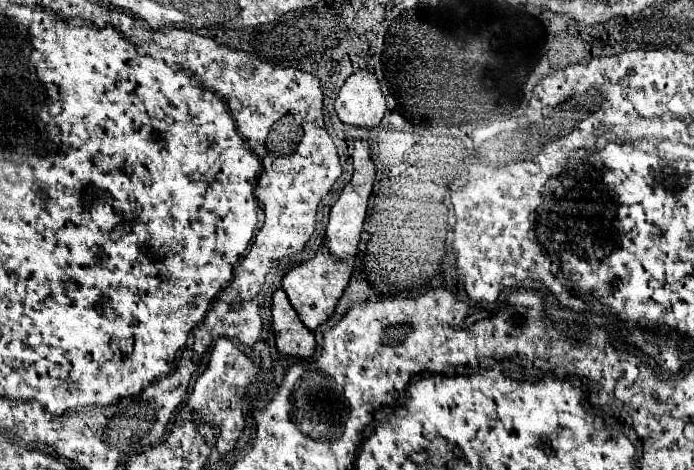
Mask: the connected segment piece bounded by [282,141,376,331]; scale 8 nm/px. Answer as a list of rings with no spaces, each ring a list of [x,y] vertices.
[[[356,141],[352,159],[354,159],[354,175],[352,175],[350,185],[344,187],[338,201],[330,209],[330,219],[328,219],[328,227],[326,227],[324,245],[320,247],[320,251],[310,261],[294,267],[282,281],[282,289],[286,291],[292,307],[296,309],[300,321],[310,331],[314,331],[318,325],[322,325],[334,313],[336,303],[342,297],[342,293],[344,293],[344,289],[350,281],[354,259],[356,259],[356,249],[358,249],[358,241],[360,241],[360,233],[362,233],[362,225],[364,225],[364,219],[366,219],[368,197],[372,193],[372,183],[374,183],[374,175],[376,175],[376,167],[370,161],[366,141]]]

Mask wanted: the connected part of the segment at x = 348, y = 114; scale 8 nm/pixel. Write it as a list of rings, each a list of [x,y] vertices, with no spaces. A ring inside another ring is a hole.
[[[358,71],[346,79],[336,103],[336,115],[342,123],[354,127],[376,127],[386,111],[386,99],[380,91],[376,75]]]

